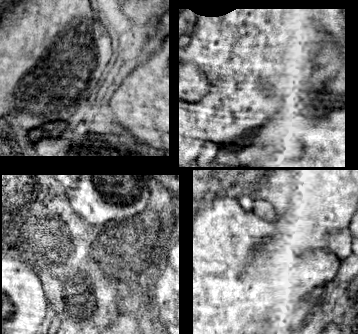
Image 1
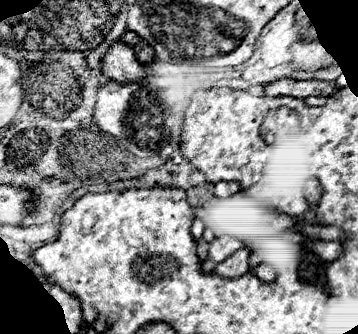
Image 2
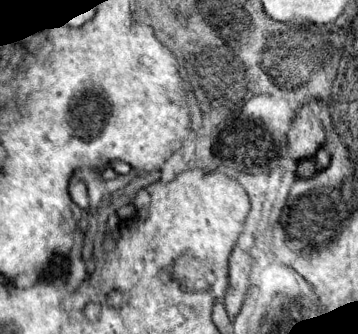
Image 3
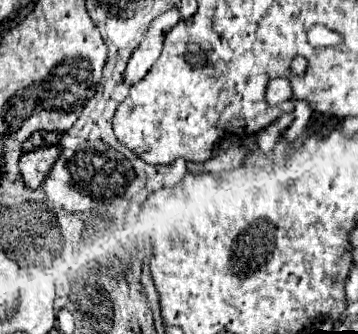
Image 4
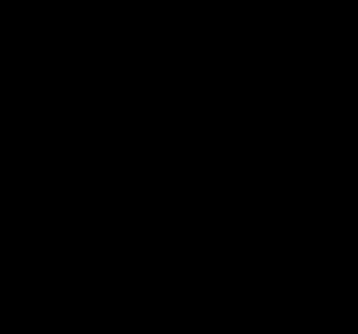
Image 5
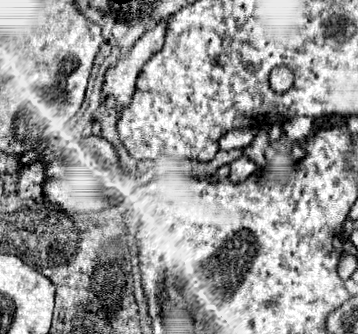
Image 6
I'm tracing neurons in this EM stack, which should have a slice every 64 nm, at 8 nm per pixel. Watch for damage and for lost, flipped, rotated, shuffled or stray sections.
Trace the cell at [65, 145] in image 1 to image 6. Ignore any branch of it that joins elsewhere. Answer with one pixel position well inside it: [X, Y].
[31, 186]

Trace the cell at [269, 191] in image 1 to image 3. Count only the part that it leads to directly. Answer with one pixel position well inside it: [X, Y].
[94, 193]

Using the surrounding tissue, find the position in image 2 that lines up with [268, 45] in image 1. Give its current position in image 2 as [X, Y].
[350, 167]

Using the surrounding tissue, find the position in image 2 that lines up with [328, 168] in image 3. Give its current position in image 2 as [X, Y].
[134, 29]

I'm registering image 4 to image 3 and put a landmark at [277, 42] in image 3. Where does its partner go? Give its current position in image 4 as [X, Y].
[40, 252]

